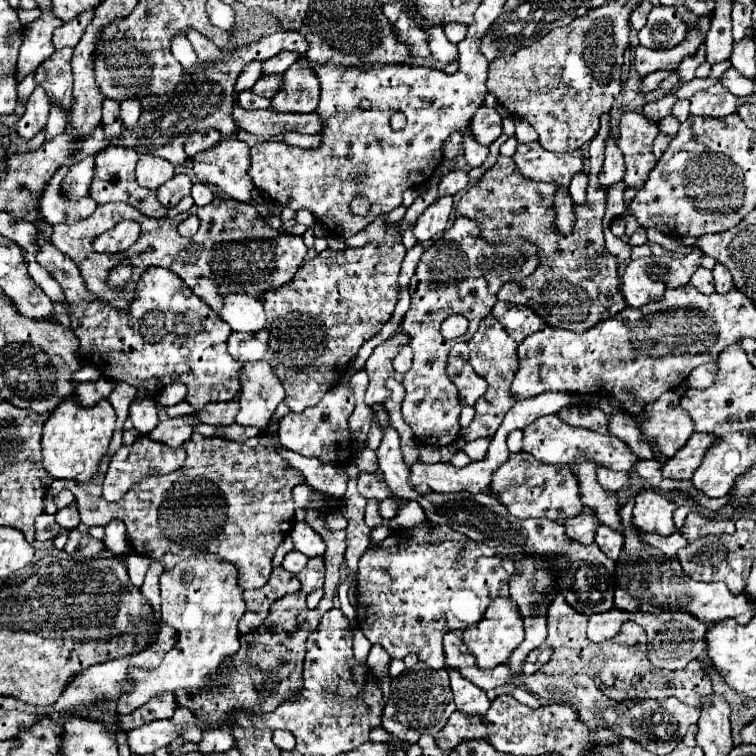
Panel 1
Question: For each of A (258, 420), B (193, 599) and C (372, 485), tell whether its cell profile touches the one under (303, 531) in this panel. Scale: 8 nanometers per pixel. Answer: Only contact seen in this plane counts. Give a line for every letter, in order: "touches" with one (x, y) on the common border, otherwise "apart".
A: apart
B: apart
C: apart

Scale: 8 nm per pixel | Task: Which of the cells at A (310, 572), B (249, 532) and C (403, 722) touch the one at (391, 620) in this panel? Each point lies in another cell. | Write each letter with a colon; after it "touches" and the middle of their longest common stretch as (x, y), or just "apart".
A: apart
B: apart
C: touches (429, 665)

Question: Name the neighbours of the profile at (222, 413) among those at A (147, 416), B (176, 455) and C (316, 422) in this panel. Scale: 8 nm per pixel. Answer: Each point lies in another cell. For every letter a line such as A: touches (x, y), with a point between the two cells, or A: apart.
A: apart
B: apart
C: apart

